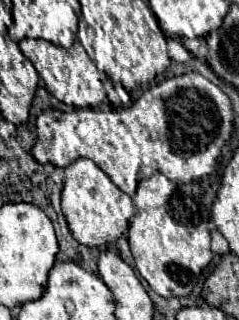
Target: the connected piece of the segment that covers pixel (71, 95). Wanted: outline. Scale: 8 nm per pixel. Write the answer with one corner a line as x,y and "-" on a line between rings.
22,39
20,51
32,61
34,69
46,83
46,91
54,95
58,101
70,107
98,107
106,99
102,73
98,71
98,67
86,55
84,47
78,41
70,49
64,49
42,39

